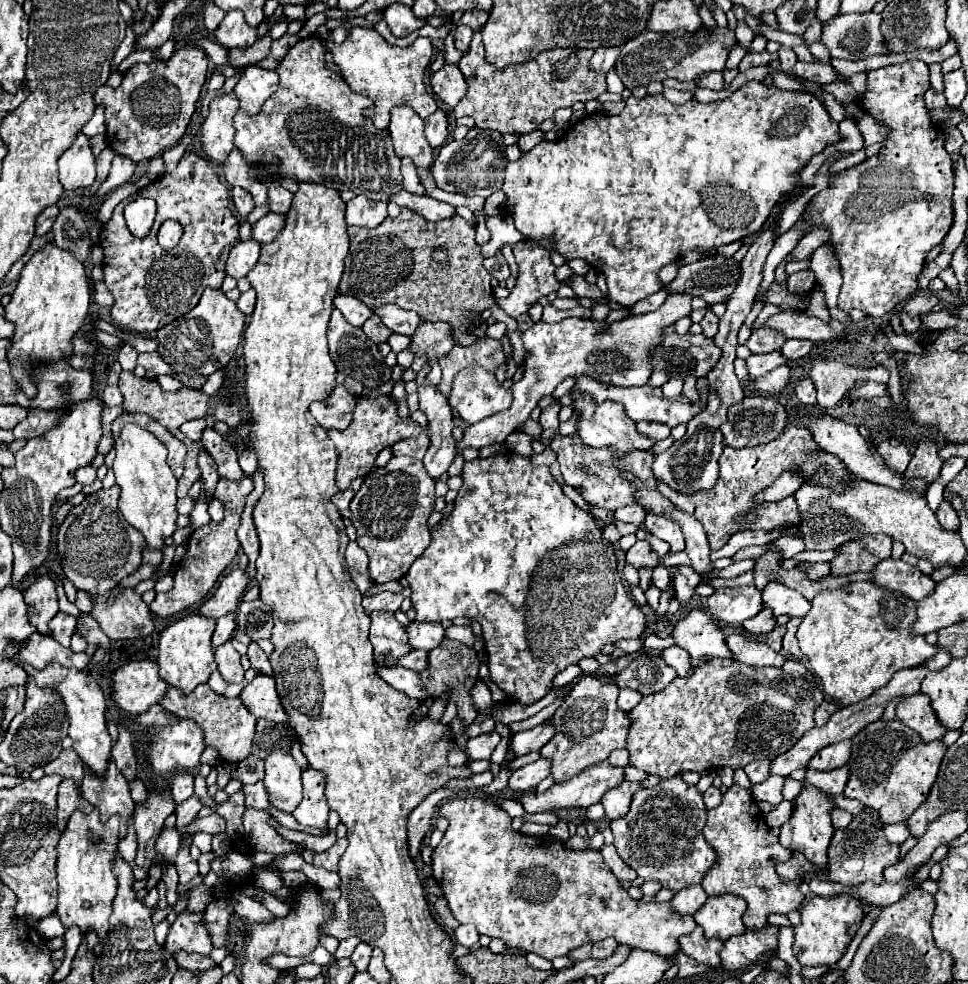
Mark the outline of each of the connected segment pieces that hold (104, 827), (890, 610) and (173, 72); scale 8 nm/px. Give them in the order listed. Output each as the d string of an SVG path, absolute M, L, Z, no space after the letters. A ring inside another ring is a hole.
M93 810L91 814L75 812L57 844L57 882L59 882L57 916L65 928L79 926L83 932L95 932L101 945L104 944L105 936L107 936L107 920L113 912L113 898L115 898L115 890L117 890L115 874L111 872L111 858L115 858L117 842L119 842L119 818L111 818L107 824L101 824L99 812ZM99 838L103 840L103 844L93 846L91 840L99 840Z
M851 582L837 590L823 590L813 598L811 610L803 618L797 630L799 648L807 654L813 672L823 684L823 692L841 706L851 706L875 690L883 688L897 670L923 666L937 654L937 646L925 642L923 636L911 634L911 622L915 620L915 602L907 596L899 596L891 590L883 590L871 582Z
M185 46L177 50L169 60L151 64L133 64L117 88L101 86L95 92L95 104L105 108L107 144L121 156L133 162L151 160L161 156L163 150L175 146L195 112L201 86L209 68L207 54L201 48Z

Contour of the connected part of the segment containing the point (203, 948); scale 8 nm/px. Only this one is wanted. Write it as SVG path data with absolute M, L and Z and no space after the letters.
M183 910L171 924L171 932L165 942L165 950L187 950L207 956L213 950L211 938L203 926L203 914L191 914Z

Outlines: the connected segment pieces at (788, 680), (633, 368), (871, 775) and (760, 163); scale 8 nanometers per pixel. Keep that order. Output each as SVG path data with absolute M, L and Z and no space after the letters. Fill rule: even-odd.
M711 658L705 666L695 668L687 678L675 678L659 694L643 696L639 706L629 712L631 730L627 736L629 764L657 774L661 778L673 778L681 772L705 772L723 766L745 768L755 758L777 758L787 752L813 724L813 712L823 702L823 692L817 686L815 676L805 664L787 660L783 668L755 668L741 664L733 658Z
M681 292L669 294L659 310L643 316L627 316L611 326L603 326L601 322L583 318L565 318L557 324L547 324L543 320L535 322L529 330L521 334L525 346L525 372L523 378L511 386L511 408L503 414L497 414L495 418L485 418L475 426L467 426L463 440L457 442L457 452L461 452L465 446L483 448L489 444L505 442L511 432L521 428L521 424L529 418L531 410L539 404L539 400L543 396L551 395L565 376L589 376L597 382L619 388L643 386L653 372L651 366L647 366L649 348L661 342L661 330L665 326L675 324L679 318L691 314L691 298L691 294ZM599 328L603 328L601 334Z
M899 720L871 722L851 742L853 748L847 762L849 782L843 794L859 798L863 806L879 812L885 824L905 822L925 802L947 750L945 742L923 742L915 730Z
M745 82L733 96L729 96L723 102L711 102L711 104L701 104L697 100L689 100L681 106L673 106L663 98L663 94L657 96L647 96L643 100L637 100L633 96L627 98L625 110L617 116L607 116L607 114L589 114L585 120L573 124L565 136L561 136L557 142L543 140L529 152L523 152L523 156L515 162L507 164L505 170L505 184L503 192L507 194L505 210L513 216L517 230L529 238L529 240L539 240L543 236L555 238L557 250L565 256L565 260L581 258L593 268L601 270L607 278L609 286L609 300L619 302L621 306L631 306L649 294L657 292L655 288L657 282L657 272L669 264L675 262L677 256L683 256L689 250L709 250L713 246L723 246L737 242L745 236L751 236L759 232L759 228L765 224L765 220L771 214L771 208L779 202L779 196L791 194L797 184L799 184L799 172L809 164L809 160L815 154L821 154L825 146L837 144L841 140L839 124L831 120L829 112L821 104L821 100L815 94L809 92L789 92L789 90L779 90L777 86L765 86L763 82Z

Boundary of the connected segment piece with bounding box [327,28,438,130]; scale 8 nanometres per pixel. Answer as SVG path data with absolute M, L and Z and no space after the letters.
M353 28L341 46L327 40L327 48L333 52L333 60L341 66L341 76L351 90L375 102L375 110L369 110L369 118L379 116L379 130L389 126L393 106L407 104L421 114L421 118L427 118L438 109L437 102L427 92L423 82L425 68L433 58L433 44L429 38L421 36L411 46L399 48L387 44L373 28Z

